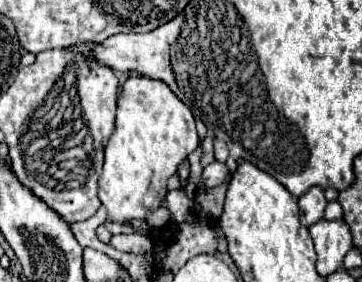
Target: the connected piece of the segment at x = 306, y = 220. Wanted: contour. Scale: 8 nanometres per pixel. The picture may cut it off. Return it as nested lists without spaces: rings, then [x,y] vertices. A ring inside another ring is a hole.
[[[311,187],[305,195],[299,197],[299,209],[301,209],[301,223],[305,227],[311,227],[313,223],[317,223],[319,219],[323,219],[323,211],[325,211],[327,199],[323,195],[321,187]]]

